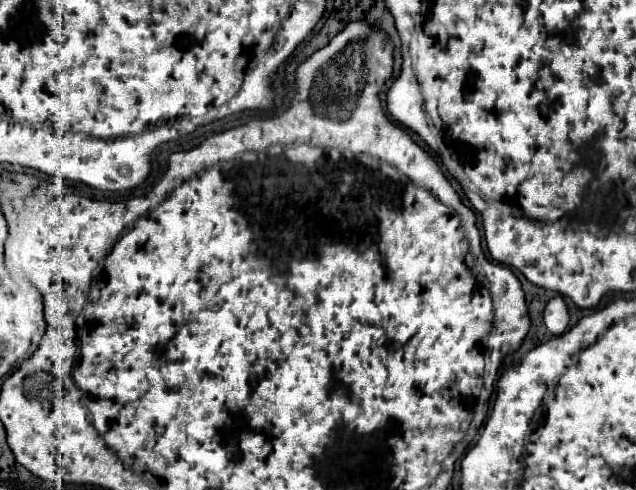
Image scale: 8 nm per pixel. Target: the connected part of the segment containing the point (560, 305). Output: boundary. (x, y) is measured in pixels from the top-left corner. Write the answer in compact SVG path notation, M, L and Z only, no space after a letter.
M555 295L553 299L549 299L545 313L543 313L543 321L553 335L561 335L565 331L569 323L569 313L567 313L567 305L561 295Z

